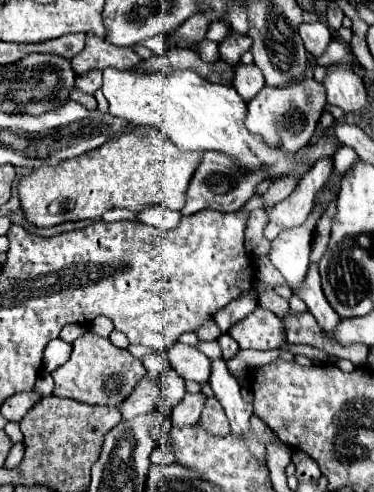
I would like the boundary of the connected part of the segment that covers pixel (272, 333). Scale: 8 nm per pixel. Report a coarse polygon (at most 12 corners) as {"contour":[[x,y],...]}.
{"contour":[[262,307],[228,331],[240,349],[278,349],[280,319]]}

